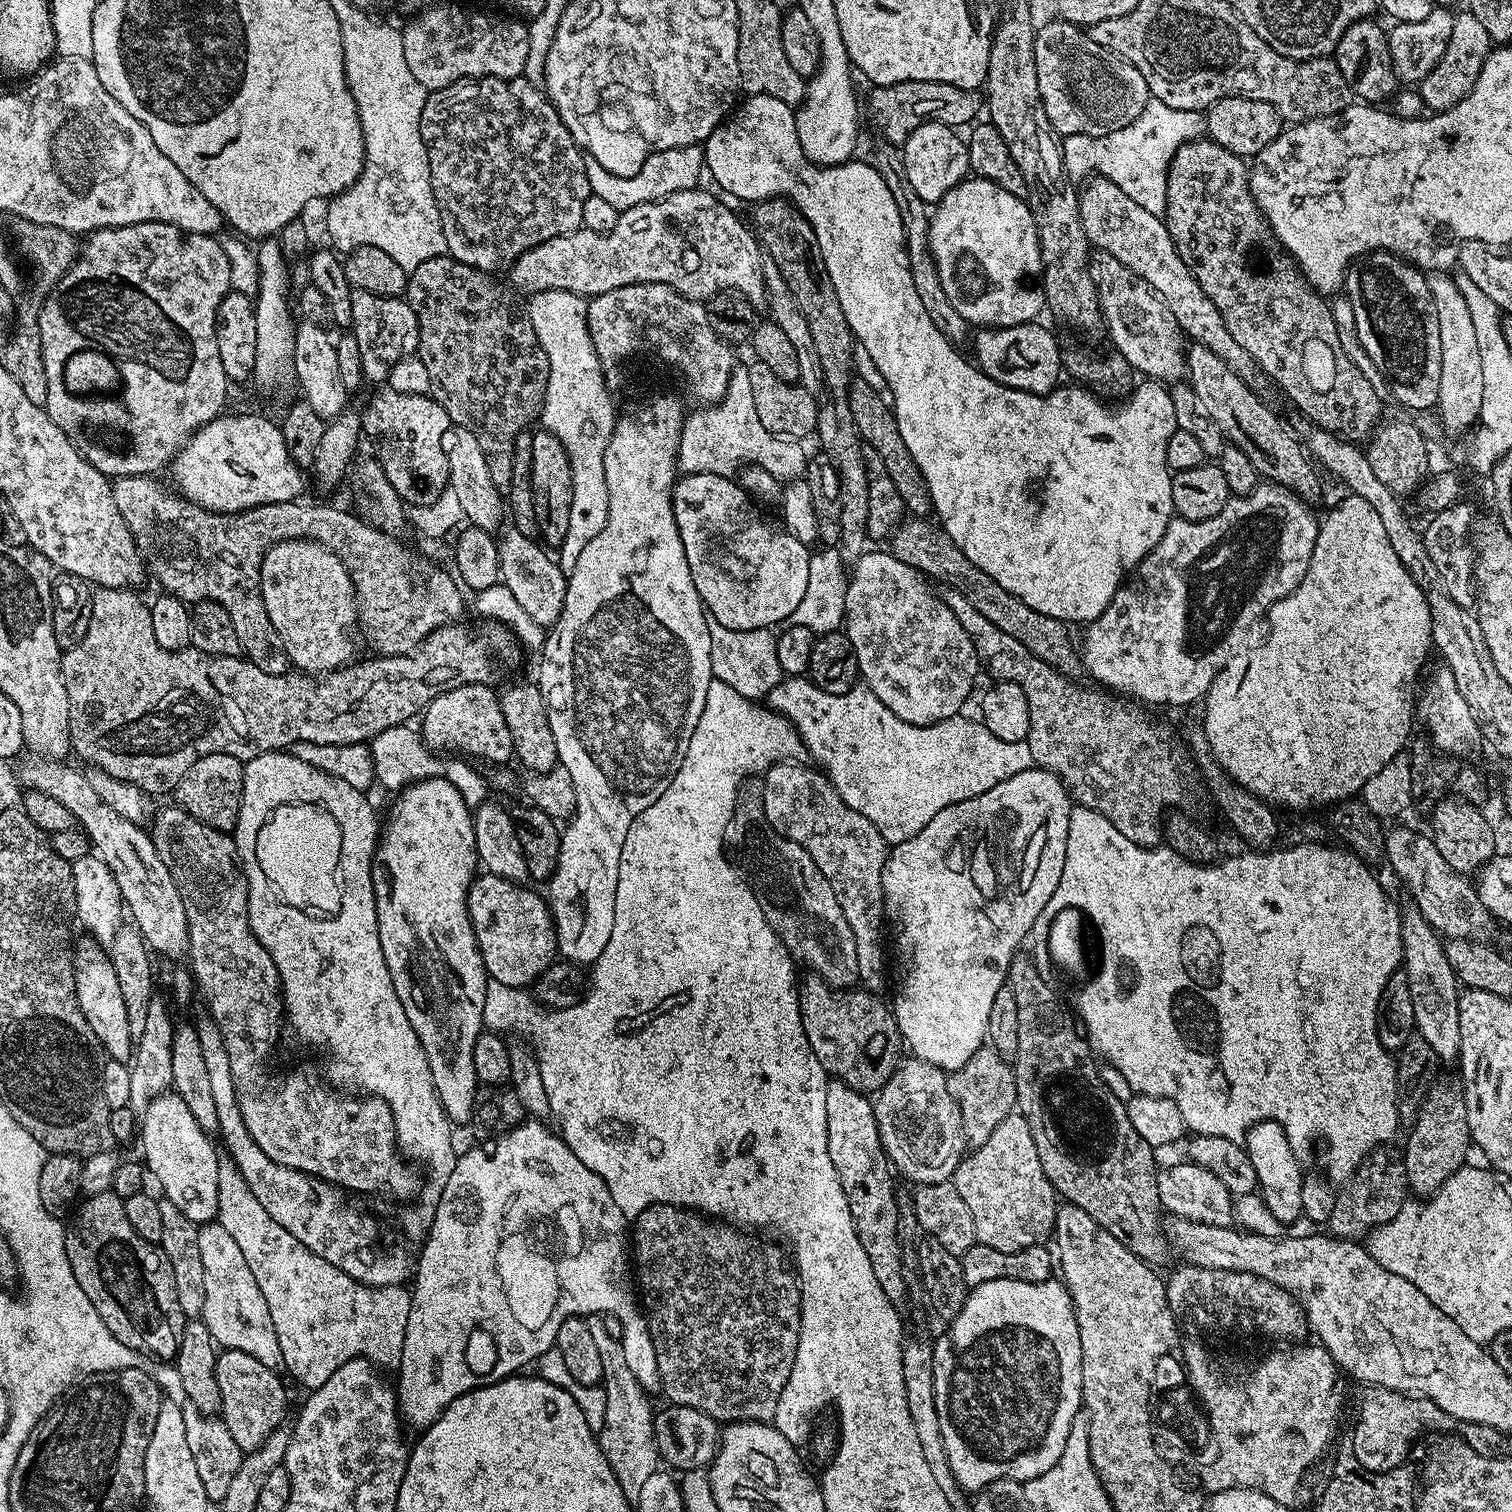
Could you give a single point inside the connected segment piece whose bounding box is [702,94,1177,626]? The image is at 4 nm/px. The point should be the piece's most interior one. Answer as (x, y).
(1059, 498)

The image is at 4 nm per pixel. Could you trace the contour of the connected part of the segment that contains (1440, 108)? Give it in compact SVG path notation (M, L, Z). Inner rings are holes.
M1457 11L1454 15L1454 31L1450 33L1450 42L1446 42L1446 54L1438 58L1434 70L1430 70L1430 74L1426 74L1426 78L1418 85L1426 108L1433 113L1445 112L1447 108L1454 107L1458 102L1462 102L1462 98L1470 95L1493 47L1494 41L1490 34L1486 34L1486 26L1482 26L1482 22L1478 22L1472 12Z

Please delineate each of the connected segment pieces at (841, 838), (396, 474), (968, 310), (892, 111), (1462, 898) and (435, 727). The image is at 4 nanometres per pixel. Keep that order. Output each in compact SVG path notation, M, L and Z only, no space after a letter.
M783 760L763 773L767 822L776 833L790 838L810 854L830 882L844 916L848 912L884 912L882 870L888 845L868 818L842 802L827 775L814 770L797 761Z
M385 387L383 391L384 396L374 397L369 402L368 409L363 409L360 418L363 435L372 439L372 444L376 447L375 459L379 460L390 486L394 486L405 505L434 502L434 498L438 498L438 494L442 494L442 490L448 487L446 437L450 432L450 421L446 410L442 410L440 403L432 399L431 395L398 394L389 387Z
M965 178L940 199L930 217L929 250L932 252L933 260L937 264L938 278L941 279L942 288L946 292L946 298L950 300L950 305L954 306L955 310L958 310L958 314L962 318L968 320L969 325L983 326L985 328L1009 328L1010 326L1035 321L1039 317L1036 315L1039 314L1040 308L1042 310L1042 291L1041 285L1038 283L1041 279L1040 246L1034 218L1028 208L1028 201L1010 194L1010 190L1002 190L1002 186L998 186L989 180Z
M898 82L897 84L881 84L871 89L866 104L866 116L881 132L883 139L889 144L902 146L918 130L918 126L936 120L939 124L953 126L971 125L982 112L982 96L979 91L970 88L959 88L946 82Z
M1400 826L1389 829L1385 833L1384 858L1408 886L1413 905L1443 937L1479 939L1494 924L1494 918L1477 894L1475 883L1446 862L1427 833L1420 834Z
M463 684L446 694L438 694L438 698L428 703L419 721L421 724L418 724L422 743L436 754L464 754L468 748L468 720L473 720L476 723L476 744L482 755L489 756L492 760L509 755L509 745L500 744L500 736L508 736L506 718L502 718L502 714L497 710L498 696L495 691L492 693L492 690L487 684Z

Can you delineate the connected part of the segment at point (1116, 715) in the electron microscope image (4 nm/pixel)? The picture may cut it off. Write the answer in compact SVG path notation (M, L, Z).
M945 589L942 599L958 622L962 623L966 634L970 635L976 656L985 673L988 672L995 681L1018 684L1024 690L1029 710L1027 741L1035 767L1054 772L1079 807L1092 808L1110 822L1114 822L1114 826L1118 826L1120 833L1126 834L1130 842L1143 848L1159 845L1162 840L1162 820L1156 816L1163 817L1169 810L1188 810L1184 808L1190 807L1199 798L1200 788L1202 792L1202 781L1196 761L1192 759L1187 747L1172 737L1170 729L1163 728L1160 724L1151 724L1138 709L1123 704L1128 702L1119 695L1096 686L1083 688L1082 685L1075 684L1075 679L1056 672L1037 655L1031 654L1022 642L978 613L970 600L960 591Z

